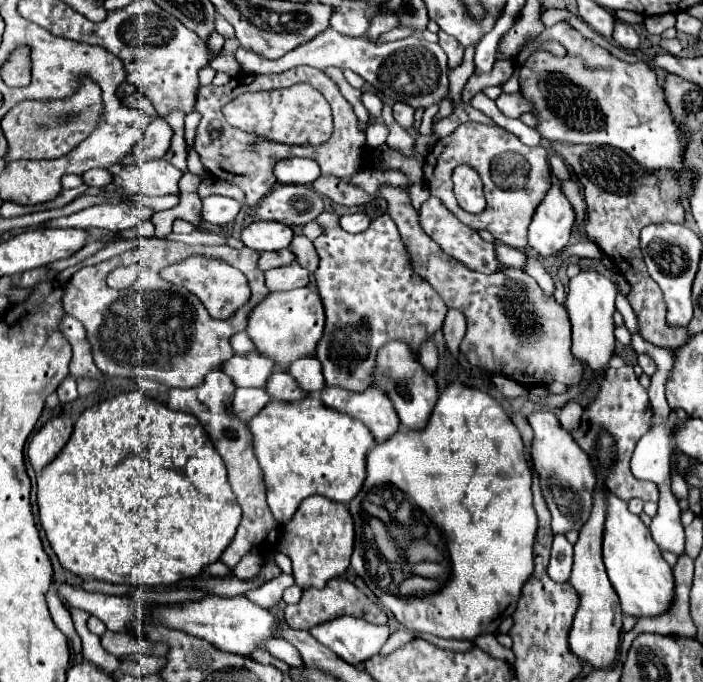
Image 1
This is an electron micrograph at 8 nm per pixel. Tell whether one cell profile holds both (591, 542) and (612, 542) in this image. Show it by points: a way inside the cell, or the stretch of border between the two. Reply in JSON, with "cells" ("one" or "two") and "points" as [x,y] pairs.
{"cells":"two","points":[[602,490],[604,498],[608,502],[606,524],[604,524],[603,531],[603,563],[605,564],[609,581],[619,596],[624,614]]}

